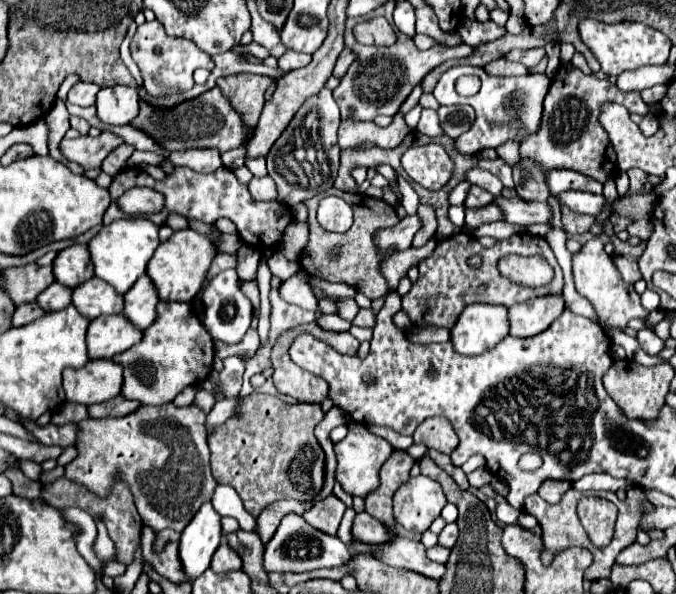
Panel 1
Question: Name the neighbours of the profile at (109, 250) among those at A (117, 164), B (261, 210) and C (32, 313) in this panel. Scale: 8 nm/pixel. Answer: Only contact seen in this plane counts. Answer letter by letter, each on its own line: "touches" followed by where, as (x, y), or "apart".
A: apart
B: touches (114, 221)
C: apart

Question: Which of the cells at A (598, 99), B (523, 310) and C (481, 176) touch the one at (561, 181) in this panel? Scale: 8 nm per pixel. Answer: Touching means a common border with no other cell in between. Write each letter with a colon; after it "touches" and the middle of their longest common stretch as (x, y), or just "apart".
A: touches (578, 171)
B: apart
C: apart

